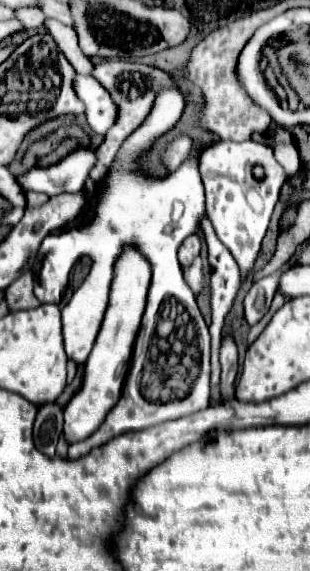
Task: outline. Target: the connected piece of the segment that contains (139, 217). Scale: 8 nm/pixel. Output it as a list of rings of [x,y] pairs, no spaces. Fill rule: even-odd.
[[[163,88],[163,92],[159,94],[159,100],[155,102],[155,108],[153,108],[153,112],[151,112],[151,118],[147,120],[147,124],[143,124],[143,128],[139,128],[139,132],[133,132],[131,134],[131,140],[127,140],[127,144],[123,144],[123,148],[119,150],[119,156],[115,158],[115,164],[111,164],[111,168],[109,168],[109,172],[107,172],[107,178],[105,178],[105,186],[103,186],[103,190],[101,190],[101,194],[99,194],[99,204],[97,204],[97,210],[95,210],[95,218],[89,222],[89,224],[85,224],[85,226],[81,226],[81,228],[73,228],[73,230],[69,230],[69,232],[61,232],[61,234],[51,234],[51,236],[47,236],[45,240],[43,240],[43,244],[41,244],[41,248],[39,248],[39,254],[37,254],[37,258],[35,258],[35,264],[33,264],[33,278],[35,278],[35,296],[42,297],[42,290],[45,291],[45,297],[38,299],[42,304],[51,303],[51,304],[58,304],[62,296],[68,286],[69,281],[69,270],[71,270],[71,266],[75,264],[75,260],[77,258],[81,258],[81,256],[91,256],[93,258],[93,264],[91,265],[91,270],[89,271],[89,276],[85,278],[85,282],[75,290],[75,294],[71,296],[71,300],[67,302],[67,306],[63,308],[63,334],[65,334],[65,352],[67,352],[67,356],[71,358],[71,360],[75,360],[77,364],[83,364],[85,360],[87,360],[87,356],[89,356],[89,352],[91,352],[91,346],[93,346],[93,342],[95,342],[95,336],[97,336],[97,332],[99,332],[99,324],[101,324],[101,320],[103,320],[103,312],[105,312],[105,308],[107,308],[107,298],[109,298],[109,286],[111,286],[111,281],[113,278],[113,266],[115,264],[115,260],[117,260],[117,256],[119,256],[119,252],[121,252],[121,246],[123,244],[135,244],[145,256],[147,256],[147,260],[151,260],[151,266],[153,266],[153,278],[151,278],[151,288],[149,288],[149,300],[147,300],[147,308],[145,308],[145,314],[143,314],[143,360],[141,362],[137,362],[137,366],[135,366],[135,376],[129,376],[127,378],[127,382],[125,382],[125,386],[123,386],[123,394],[121,394],[121,398],[119,398],[119,402],[113,406],[113,410],[107,414],[107,420],[99,426],[99,430],[95,432],[95,434],[91,434],[89,438],[85,438],[85,440],[81,440],[81,442],[75,442],[75,444],[71,444],[71,450],[69,450],[69,458],[79,458],[79,456],[83,456],[83,454],[87,454],[91,448],[95,448],[95,446],[99,446],[99,444],[105,444],[109,438],[115,438],[115,436],[119,436],[119,434],[123,434],[123,432],[133,432],[133,430],[143,430],[143,428],[147,428],[147,426],[155,426],[155,424],[161,424],[161,422],[167,422],[167,420],[175,420],[175,418],[181,418],[181,416],[189,416],[189,414],[193,414],[193,412],[199,412],[199,410],[203,410],[203,408],[207,408],[209,406],[209,374],[211,374],[211,366],[209,366],[209,328],[207,328],[207,324],[205,324],[205,320],[203,320],[203,316],[201,316],[201,312],[199,312],[199,308],[197,308],[197,302],[195,302],[195,294],[191,292],[191,288],[187,286],[187,282],[183,280],[183,272],[181,272],[181,264],[179,264],[179,260],[177,260],[177,250],[179,250],[179,246],[183,244],[183,240],[187,238],[187,236],[193,236],[193,234],[197,234],[199,232],[199,228],[201,228],[201,220],[203,220],[203,216],[205,216],[205,190],[203,190],[203,180],[201,180],[201,172],[199,172],[199,152],[201,152],[201,146],[195,146],[193,148],[193,152],[191,152],[191,156],[173,172],[173,174],[169,174],[169,176],[165,176],[165,178],[159,178],[159,180],[155,180],[155,178],[141,178],[141,174],[137,174],[135,172],[135,164],[133,164],[133,160],[143,152],[143,150],[147,150],[151,144],[153,144],[153,140],[159,136],[159,132],[167,132],[167,130],[171,130],[171,126],[175,126],[177,124],[177,120],[179,120],[179,114],[183,112],[183,106],[185,106],[185,100],[183,100],[183,94],[181,92],[175,92],[173,88]],[[175,386],[177,386],[177,392],[179,392],[179,396],[183,394],[183,400],[169,400],[169,398],[175,398]],[[143,394],[149,394],[149,400],[143,400]],[[159,398],[163,398],[163,400],[169,400],[169,402],[163,402],[163,404],[159,404],[159,402],[151,402],[151,400],[159,400]]]

